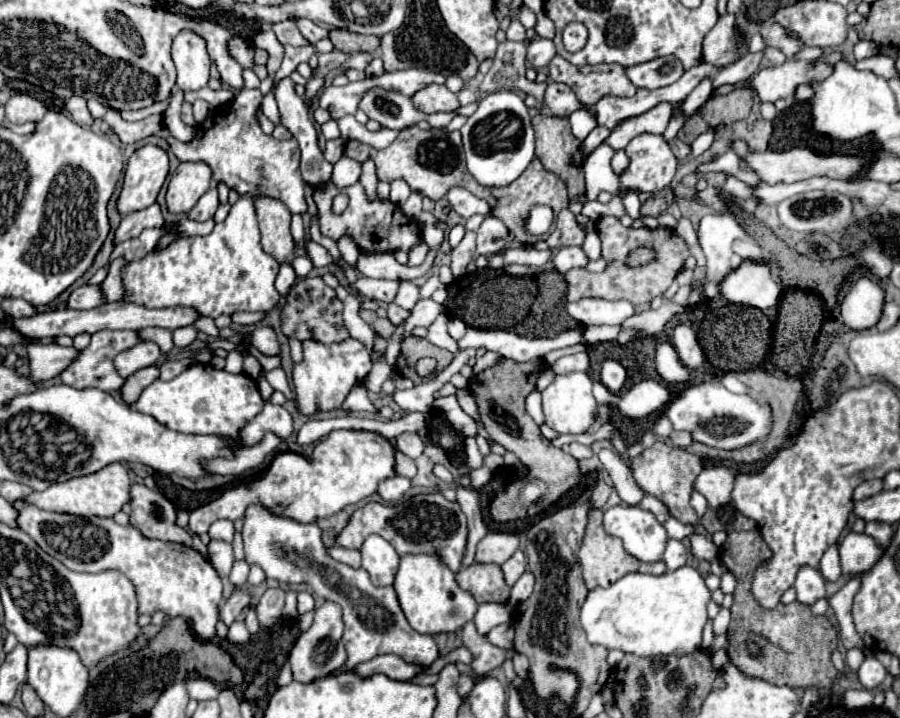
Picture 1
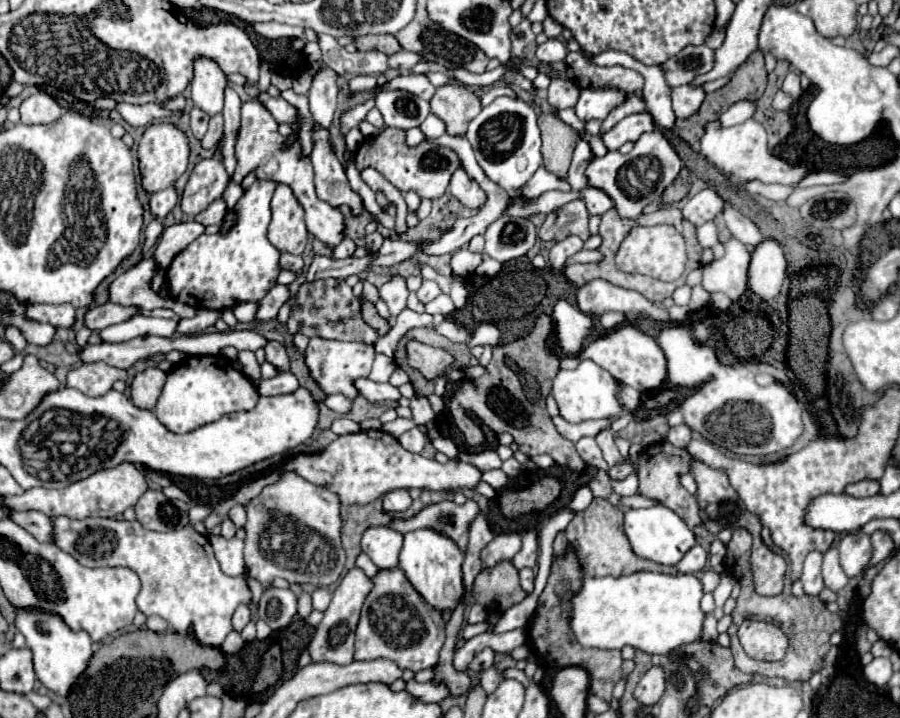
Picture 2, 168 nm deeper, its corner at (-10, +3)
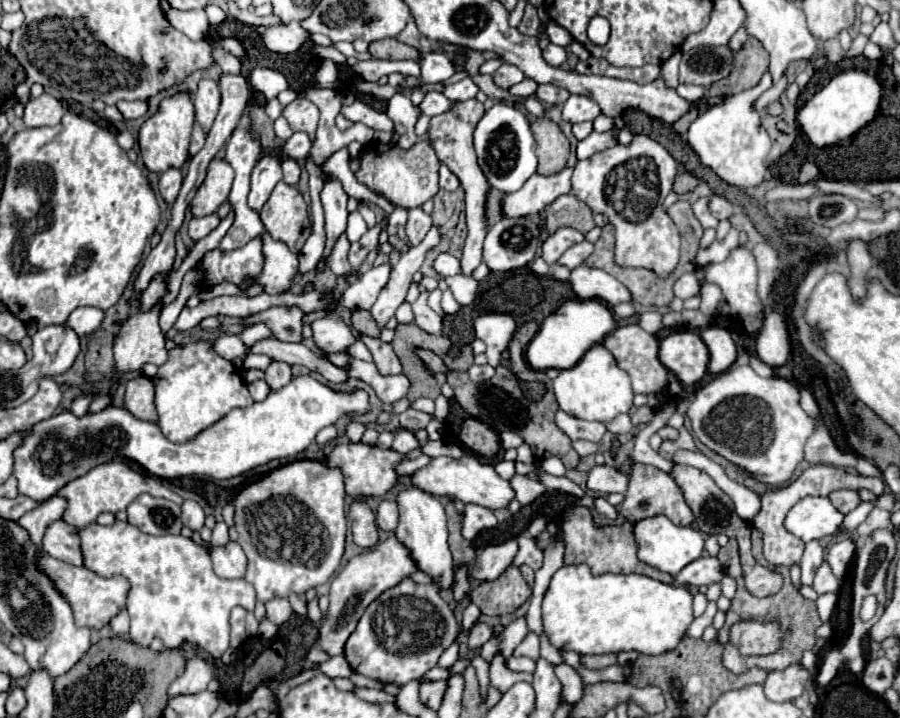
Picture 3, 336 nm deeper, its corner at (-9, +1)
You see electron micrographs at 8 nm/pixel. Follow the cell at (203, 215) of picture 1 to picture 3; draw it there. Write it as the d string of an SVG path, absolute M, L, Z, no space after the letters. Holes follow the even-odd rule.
M210 214L210 216L202 216L202 218L192 218L190 224L188 224L188 234L190 234L192 242L198 242L200 238L208 236L218 224L220 224L218 214Z

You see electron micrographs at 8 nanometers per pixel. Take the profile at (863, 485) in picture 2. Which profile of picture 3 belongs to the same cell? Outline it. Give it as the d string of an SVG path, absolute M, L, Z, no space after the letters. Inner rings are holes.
M834 490L828 494L828 498L838 508L838 512L842 512L842 514L852 512L860 504L860 498L854 490Z

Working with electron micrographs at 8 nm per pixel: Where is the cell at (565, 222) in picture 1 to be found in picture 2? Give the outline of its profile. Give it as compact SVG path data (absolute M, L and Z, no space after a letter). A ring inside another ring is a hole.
M573 200L565 206L553 210L551 214L547 214L547 218L539 230L539 238L545 242L547 240L555 242L555 240L575 234L581 240L587 240L591 236L591 232L587 228L587 218L589 218L589 212L585 208L585 202Z

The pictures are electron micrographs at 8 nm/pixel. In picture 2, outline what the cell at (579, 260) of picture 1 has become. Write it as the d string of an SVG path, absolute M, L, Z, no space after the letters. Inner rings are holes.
M565 238L561 242L555 242L553 248L551 248L551 254L549 254L549 260L551 260L551 266L555 270L561 270L567 262L567 258L571 258L573 254L577 254L579 250L583 250L583 240L581 238Z

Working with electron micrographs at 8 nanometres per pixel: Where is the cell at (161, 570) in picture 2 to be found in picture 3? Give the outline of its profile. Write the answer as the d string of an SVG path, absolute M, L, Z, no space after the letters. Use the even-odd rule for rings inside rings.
M92 522L88 528L78 530L82 540L82 556L86 568L98 576L112 578L124 576L130 582L126 608L130 614L130 638L140 646L150 646L154 638L160 638L166 648L180 648L184 642L194 644L206 650L212 658L220 658L228 650L230 640L230 610L234 606L242 606L246 610L254 610L256 592L246 580L222 580L212 570L210 554L204 546L196 544L192 538L184 536L150 536L138 532L138 528L128 522L114 522L112 526L100 526Z

